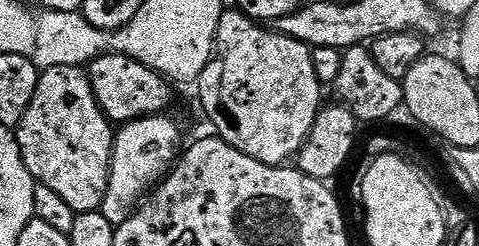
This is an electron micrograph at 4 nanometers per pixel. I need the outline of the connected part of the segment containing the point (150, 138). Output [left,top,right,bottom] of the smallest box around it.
[101,115,180,227]

